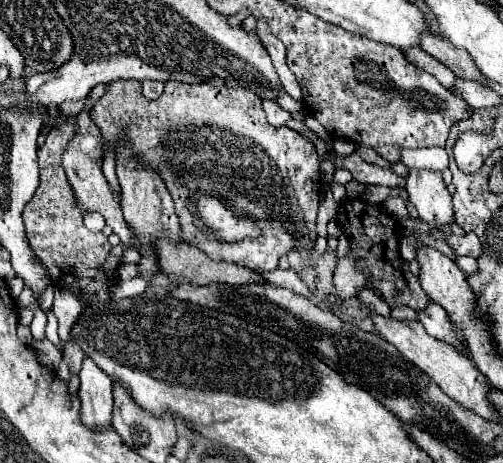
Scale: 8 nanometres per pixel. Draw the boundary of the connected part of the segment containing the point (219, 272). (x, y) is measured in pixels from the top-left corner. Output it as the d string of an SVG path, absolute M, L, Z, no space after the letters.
M158 240L158 264L164 272L172 274L172 276L184 276L188 282L192 284L230 284L230 286L242 286L242 284L266 284L268 280L258 274L252 272L248 268L236 266L236 264L228 264L228 262L216 262L212 258L208 258L206 254L202 254L196 246L190 244L170 244L170 240Z

